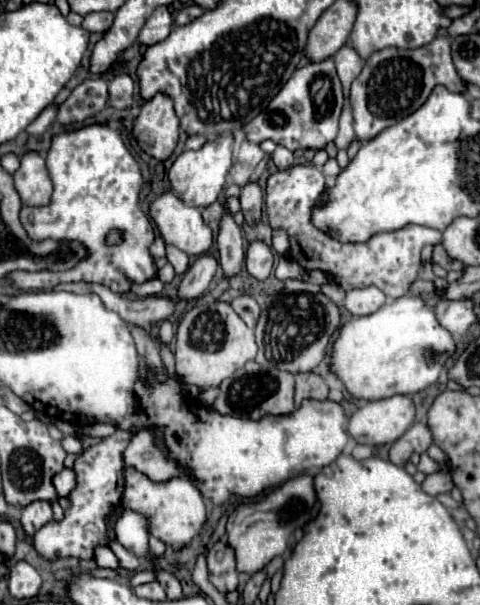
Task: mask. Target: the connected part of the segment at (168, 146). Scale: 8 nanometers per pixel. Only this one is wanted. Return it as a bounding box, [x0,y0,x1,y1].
[132,93,180,161]

